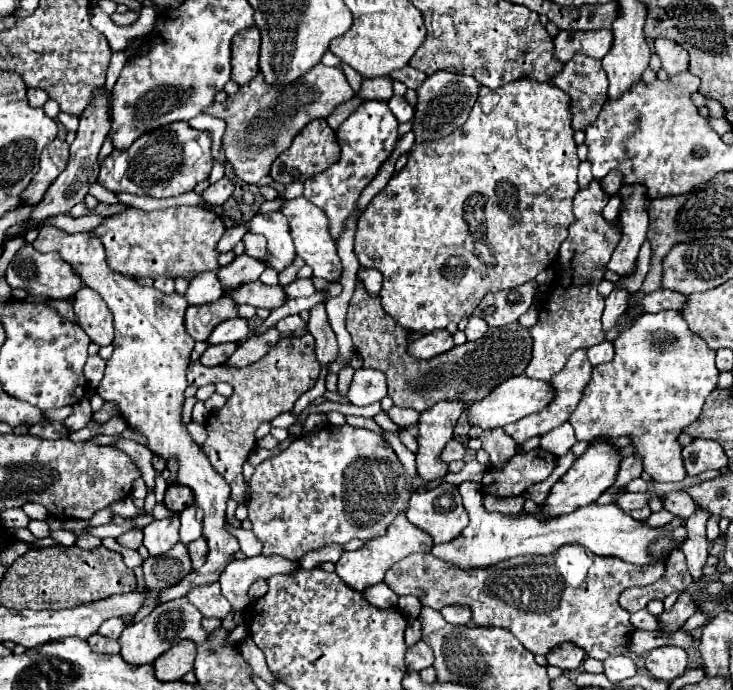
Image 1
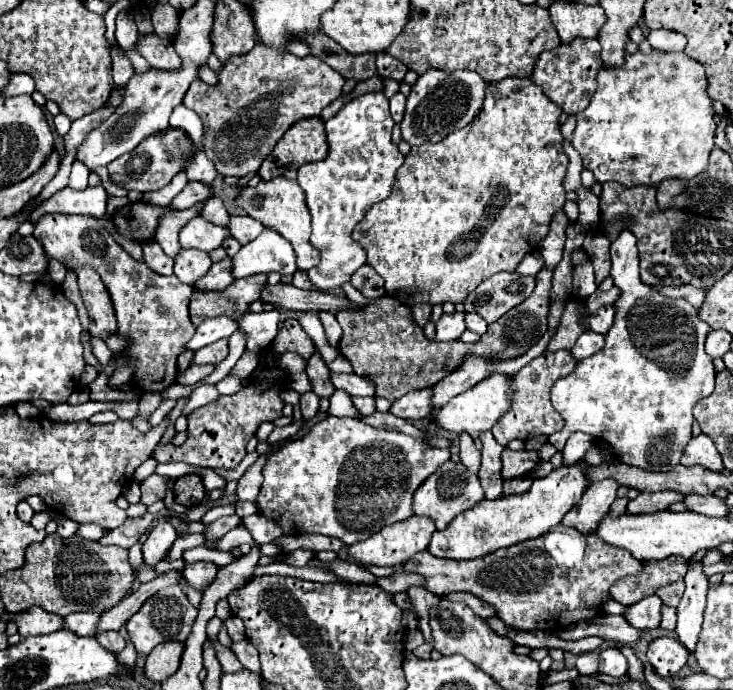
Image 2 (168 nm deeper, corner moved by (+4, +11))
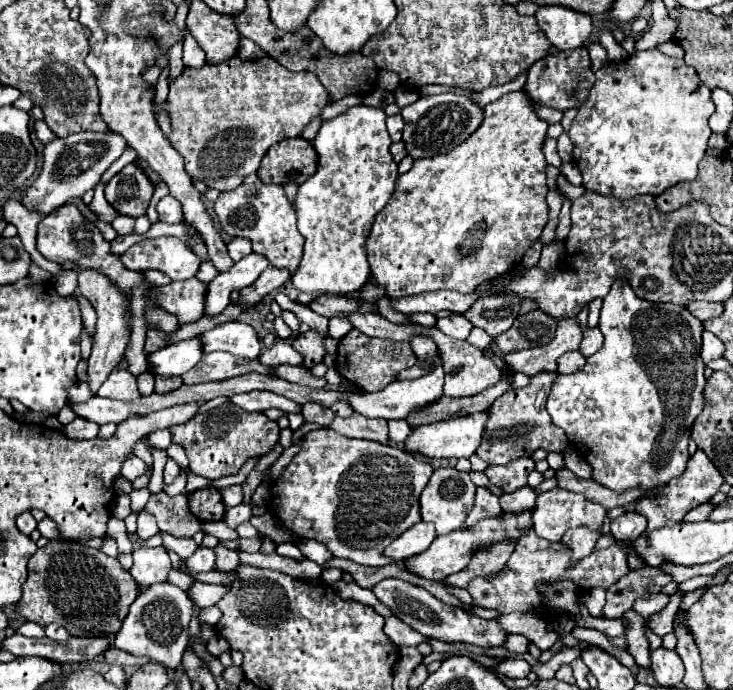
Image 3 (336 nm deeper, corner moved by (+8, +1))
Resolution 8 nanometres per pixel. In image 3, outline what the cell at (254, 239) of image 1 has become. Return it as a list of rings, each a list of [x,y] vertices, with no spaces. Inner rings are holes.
[[[232,238],[228,242],[228,254],[234,262],[238,262],[240,258],[244,258],[248,252],[252,252],[252,244],[246,238]]]

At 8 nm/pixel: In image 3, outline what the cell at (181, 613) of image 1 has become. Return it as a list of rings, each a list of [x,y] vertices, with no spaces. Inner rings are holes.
[[[168,582],[152,584],[132,602],[128,616],[124,618],[124,624],[114,638],[114,646],[132,656],[148,656],[152,662],[176,668],[182,660],[182,652],[188,642],[190,616],[192,616],[192,600],[186,596],[184,590]]]

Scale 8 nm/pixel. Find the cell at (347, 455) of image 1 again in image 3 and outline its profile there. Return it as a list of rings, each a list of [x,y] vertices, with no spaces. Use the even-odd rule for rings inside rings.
[[[318,428],[306,434],[302,450],[282,470],[276,482],[272,482],[268,508],[274,510],[272,514],[290,532],[300,538],[312,538],[326,544],[336,558],[348,558],[364,566],[386,566],[392,560],[386,558],[382,550],[402,532],[420,522],[418,498],[430,476],[432,464],[420,454],[410,454],[404,448],[372,440],[344,438],[330,428]]]

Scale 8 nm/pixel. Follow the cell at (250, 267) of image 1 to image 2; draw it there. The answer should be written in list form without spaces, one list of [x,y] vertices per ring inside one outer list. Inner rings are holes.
[[[224,258],[222,262],[212,264],[212,268],[206,272],[206,276],[202,276],[200,280],[196,280],[194,290],[216,292],[216,290],[228,288],[234,282],[234,278],[230,274],[230,268],[232,268],[232,258]]]

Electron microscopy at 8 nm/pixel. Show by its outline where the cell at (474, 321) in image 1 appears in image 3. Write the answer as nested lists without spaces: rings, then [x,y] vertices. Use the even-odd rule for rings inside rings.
[[[474,328],[474,330],[470,332],[470,336],[468,336],[468,342],[470,342],[470,344],[474,344],[476,348],[484,350],[484,348],[488,348],[488,344],[492,342],[492,338],[490,338],[490,336],[488,336],[484,330]]]

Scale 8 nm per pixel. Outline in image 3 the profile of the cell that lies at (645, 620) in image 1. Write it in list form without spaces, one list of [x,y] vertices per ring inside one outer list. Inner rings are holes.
[[[593,588],[586,594],[584,604],[586,604],[586,608],[588,608],[588,612],[590,612],[592,616],[596,616],[596,618],[604,618],[602,608],[604,608],[606,602],[605,597],[606,590],[602,588]]]

